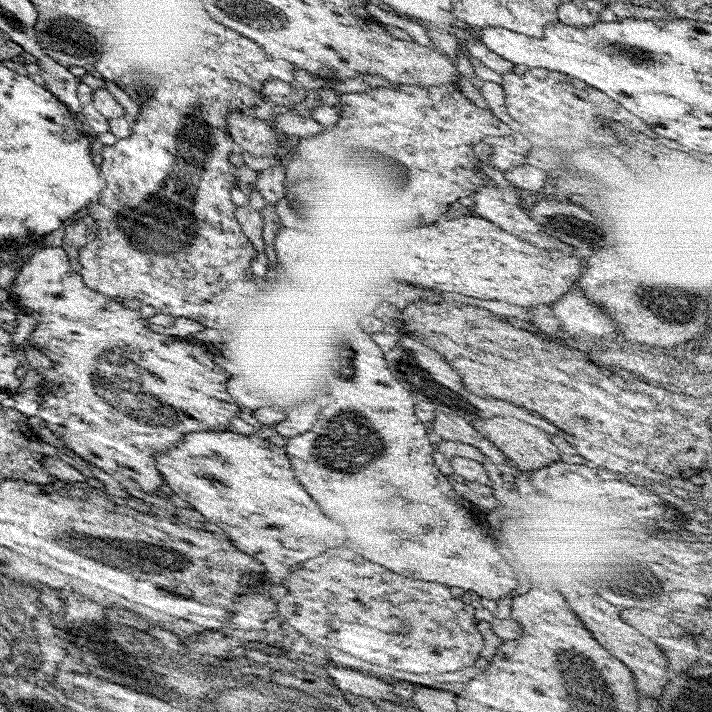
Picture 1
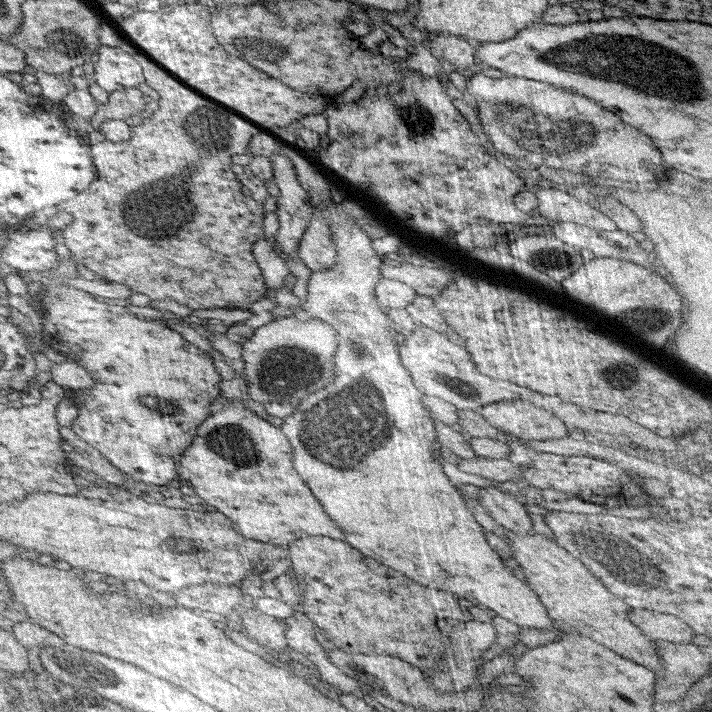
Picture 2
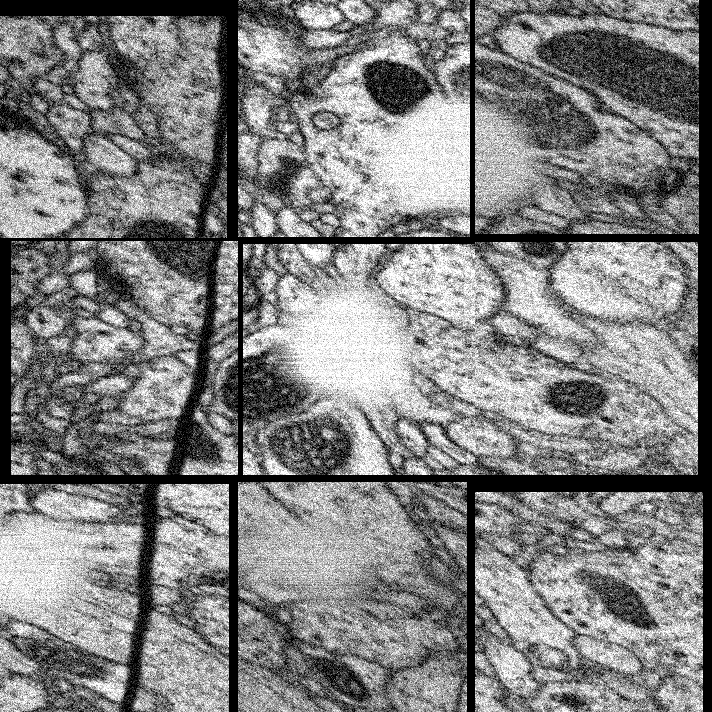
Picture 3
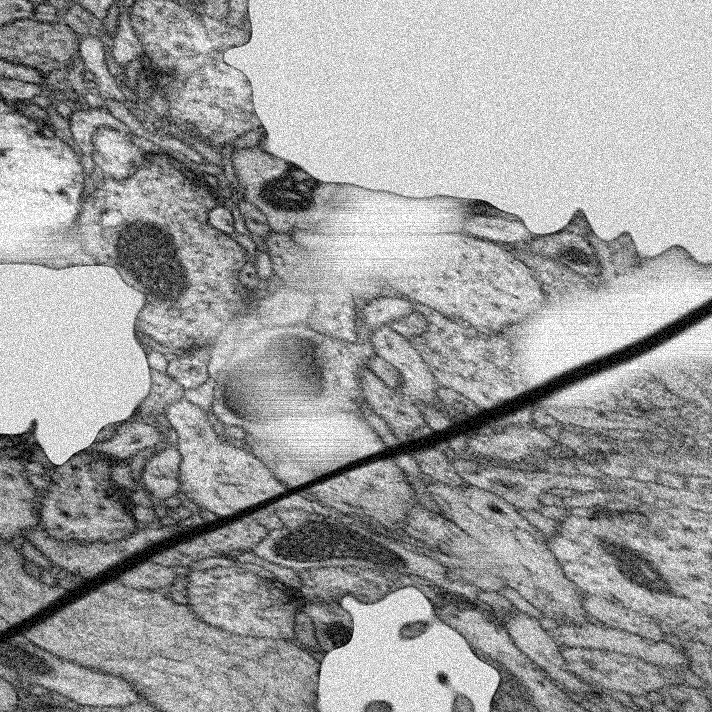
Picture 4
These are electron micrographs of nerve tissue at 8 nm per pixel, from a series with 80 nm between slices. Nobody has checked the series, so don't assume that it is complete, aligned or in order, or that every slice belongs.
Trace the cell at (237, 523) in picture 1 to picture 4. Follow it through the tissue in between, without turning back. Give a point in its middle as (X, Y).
(238, 487)

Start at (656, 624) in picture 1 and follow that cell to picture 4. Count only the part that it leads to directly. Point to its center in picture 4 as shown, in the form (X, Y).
(608, 613)

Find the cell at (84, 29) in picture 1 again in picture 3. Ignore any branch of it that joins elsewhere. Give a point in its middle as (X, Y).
(23, 45)

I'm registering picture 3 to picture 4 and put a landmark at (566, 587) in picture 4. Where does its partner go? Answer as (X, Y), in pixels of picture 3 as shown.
(551, 625)

